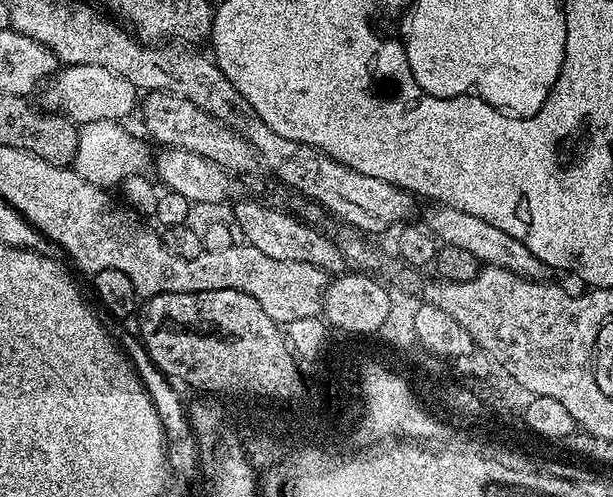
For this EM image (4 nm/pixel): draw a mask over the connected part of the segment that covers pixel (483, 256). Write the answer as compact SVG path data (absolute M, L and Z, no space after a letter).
M432 203L431 208L424 214L422 223L428 232L432 233L440 245L458 246L460 250L469 250L473 258L479 260L480 265L491 265L509 270L513 274L523 276L526 280L543 280L545 266L521 242L509 238L505 230L497 230L497 226L489 226L482 218L473 214L465 214L465 210L453 210L444 204Z

